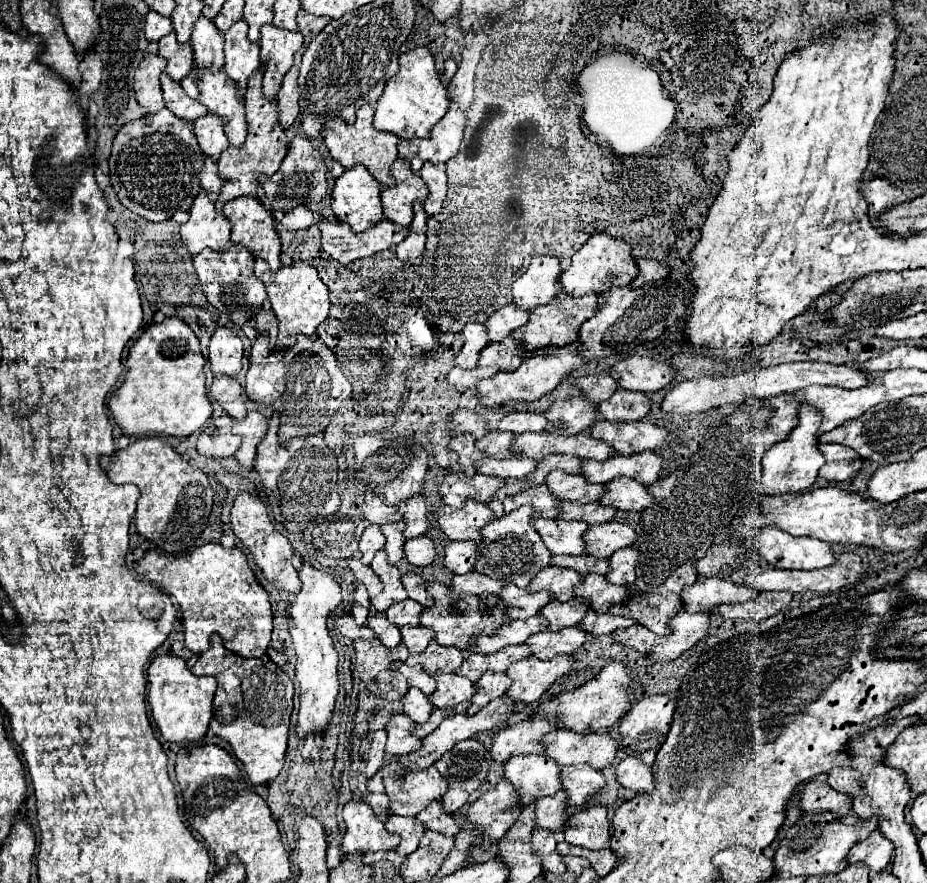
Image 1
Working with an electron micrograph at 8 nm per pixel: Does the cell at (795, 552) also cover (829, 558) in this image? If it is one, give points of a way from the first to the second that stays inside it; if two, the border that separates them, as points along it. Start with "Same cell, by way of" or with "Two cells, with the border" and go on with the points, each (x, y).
Same cell, by way of (800, 546)

